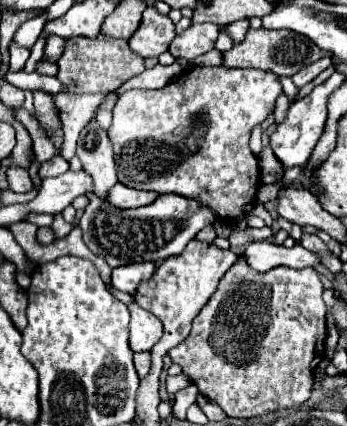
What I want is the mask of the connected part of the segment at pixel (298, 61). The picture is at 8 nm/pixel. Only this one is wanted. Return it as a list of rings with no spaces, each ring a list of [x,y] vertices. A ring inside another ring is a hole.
[[[248,28],[242,44],[236,44],[232,50],[222,54],[224,64],[230,68],[260,68],[278,76],[294,76],[298,70],[302,70],[302,66],[308,66],[324,56],[328,56],[328,52],[322,52],[312,40],[306,40],[306,36],[298,36],[298,32],[266,28]]]

